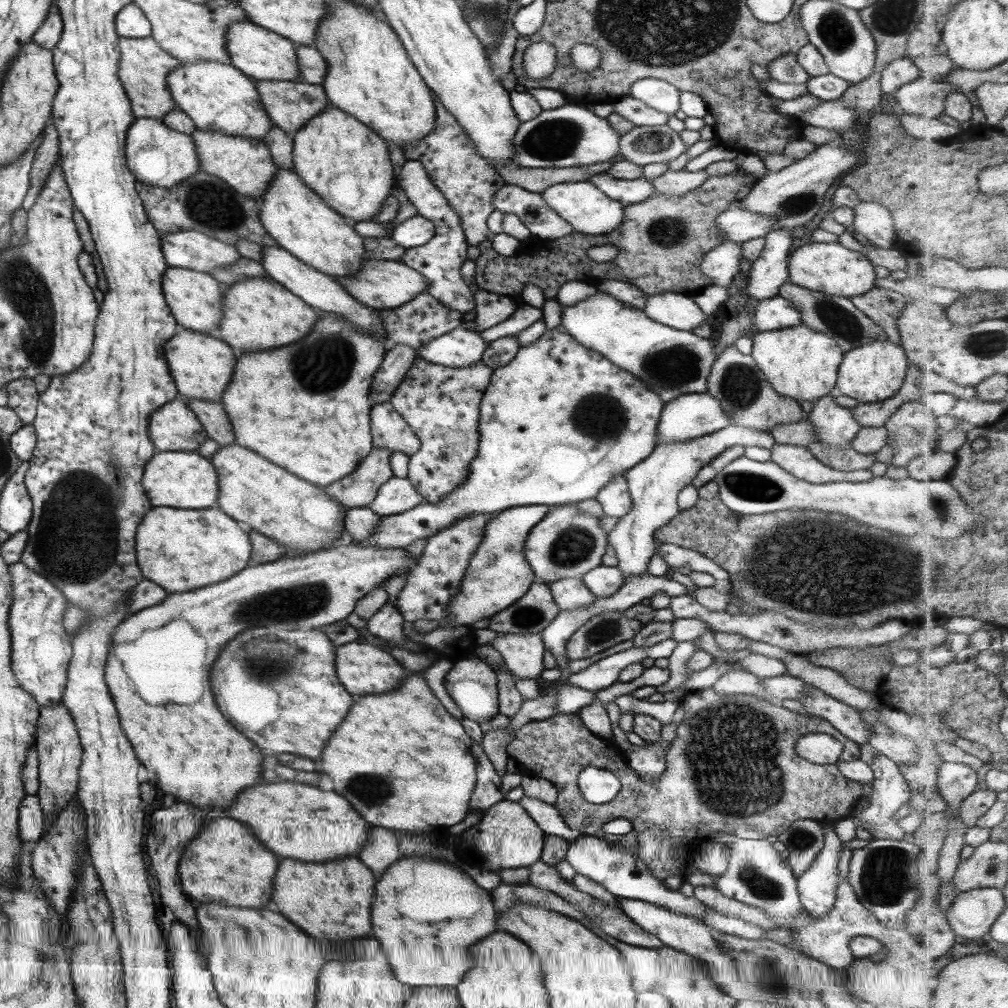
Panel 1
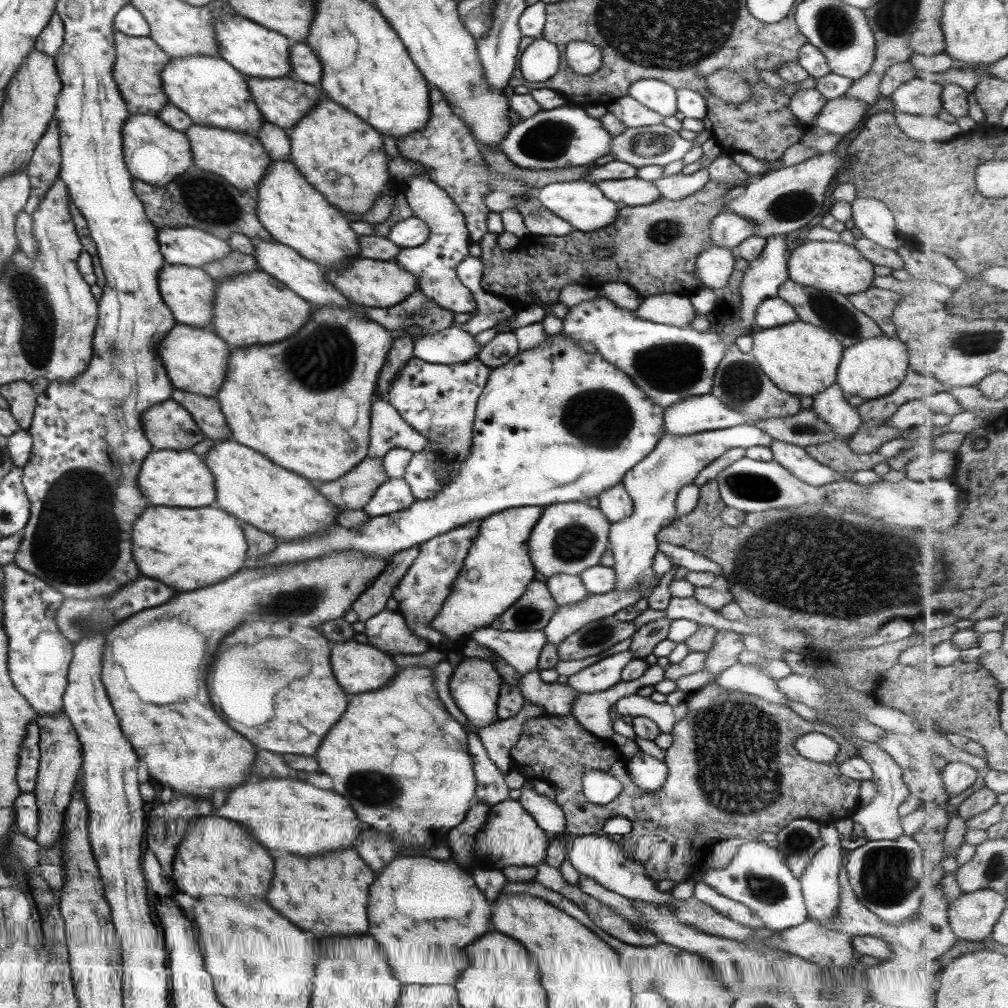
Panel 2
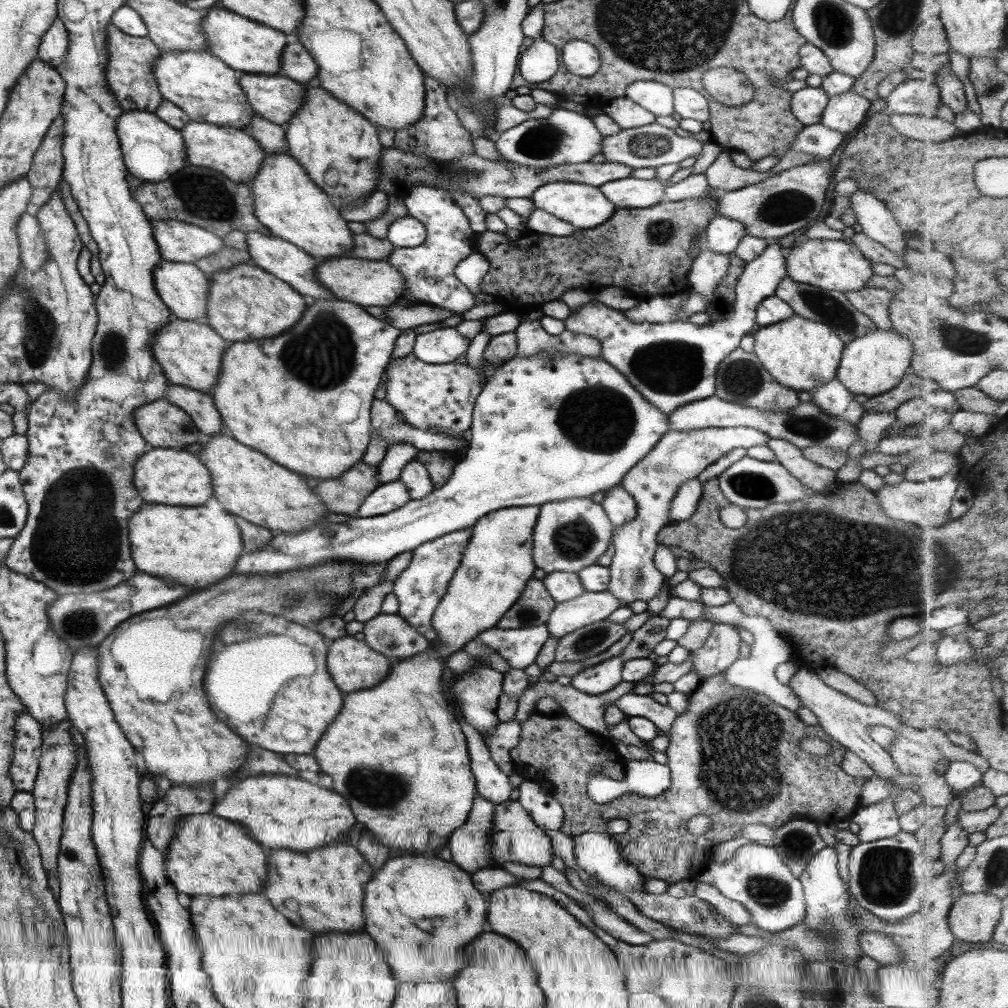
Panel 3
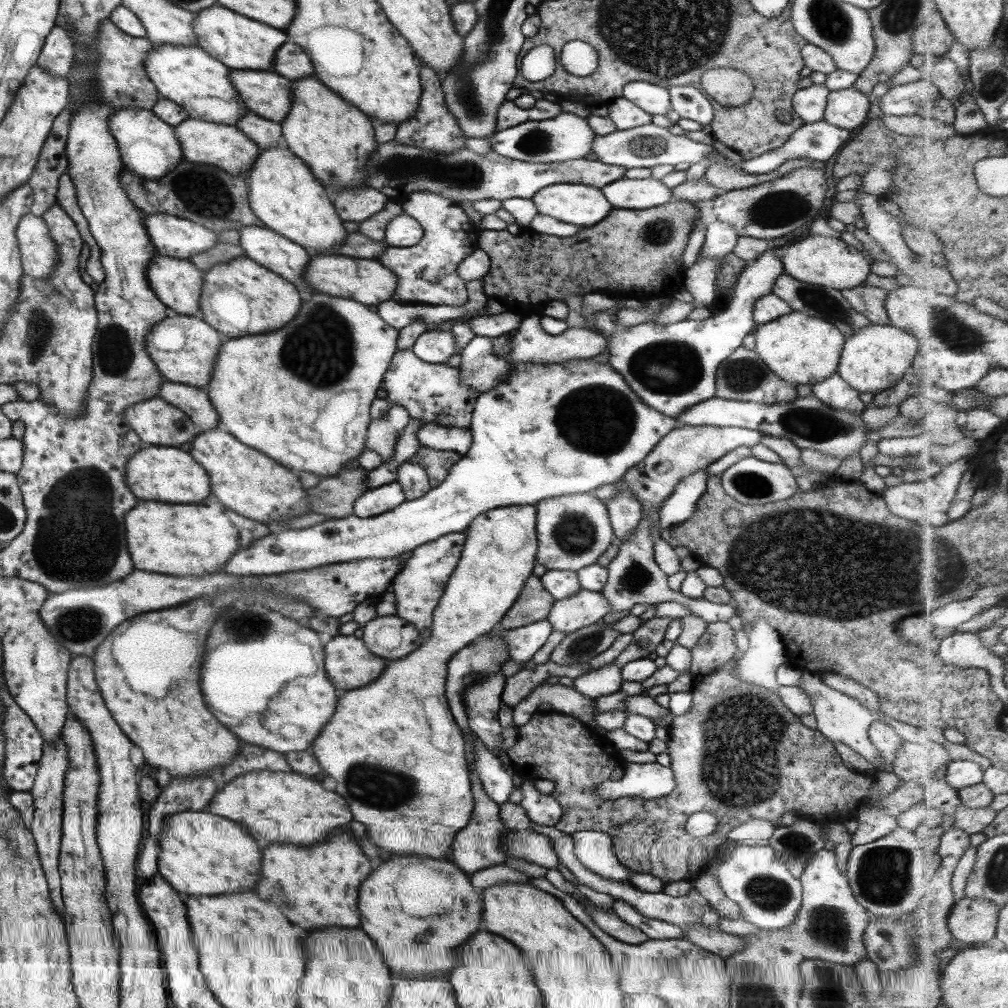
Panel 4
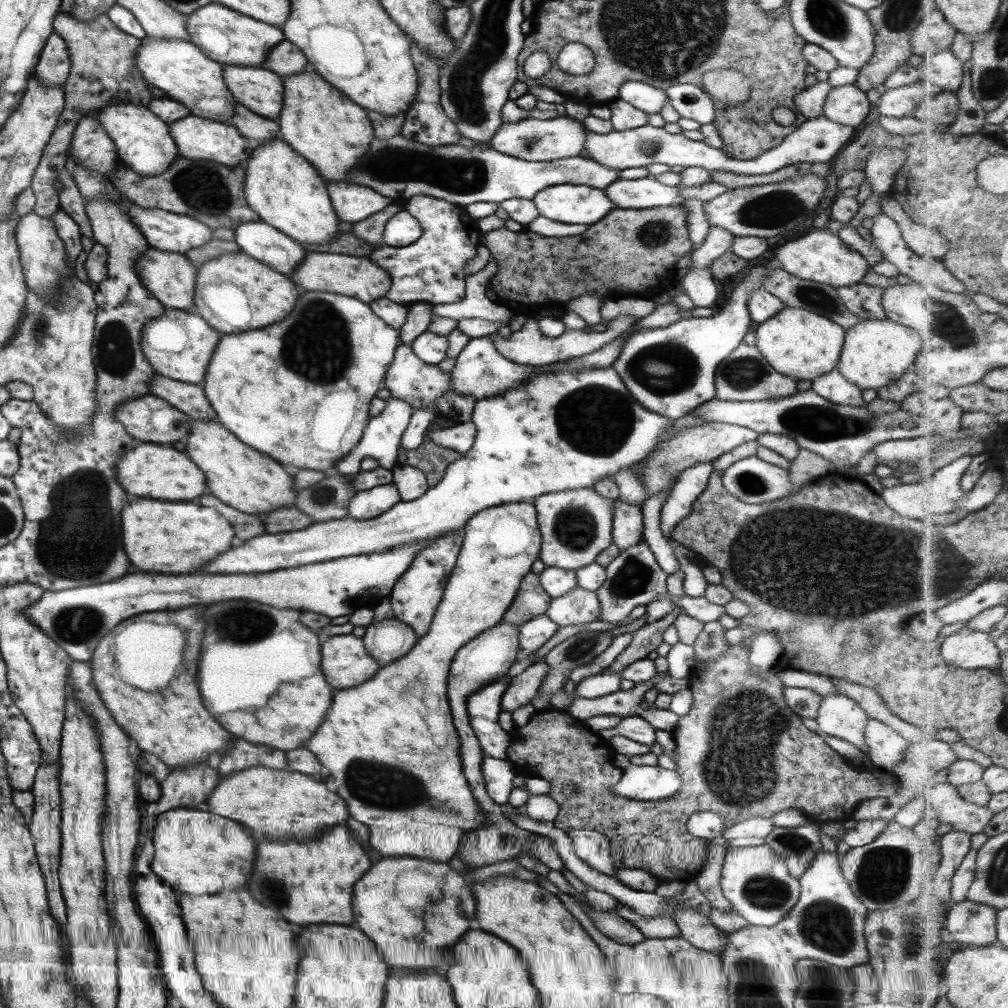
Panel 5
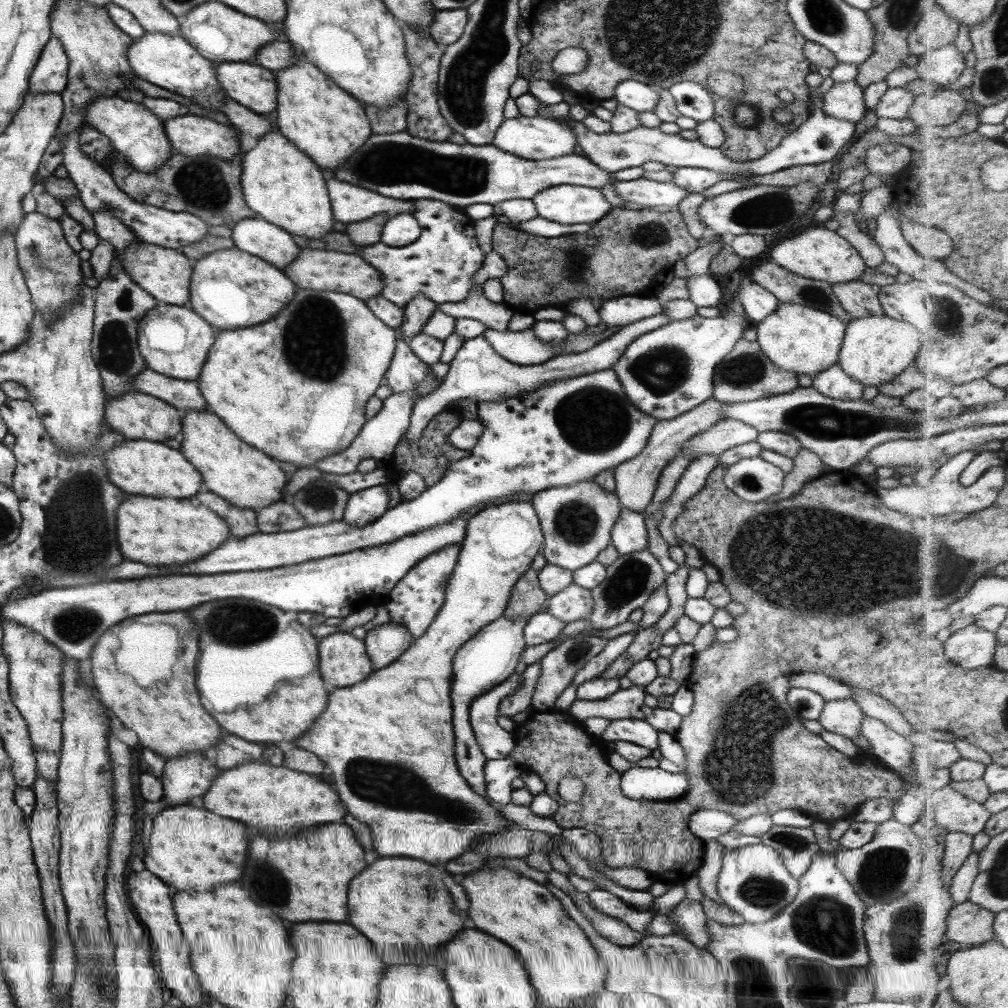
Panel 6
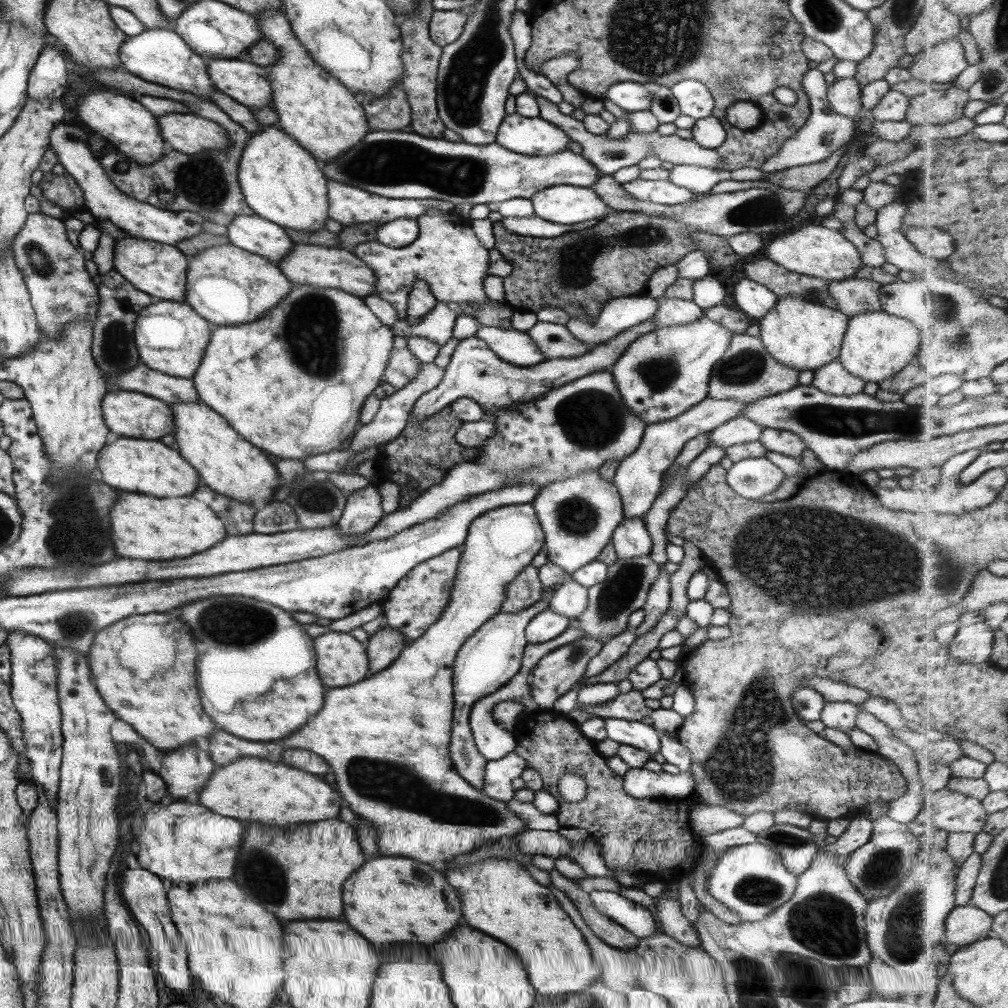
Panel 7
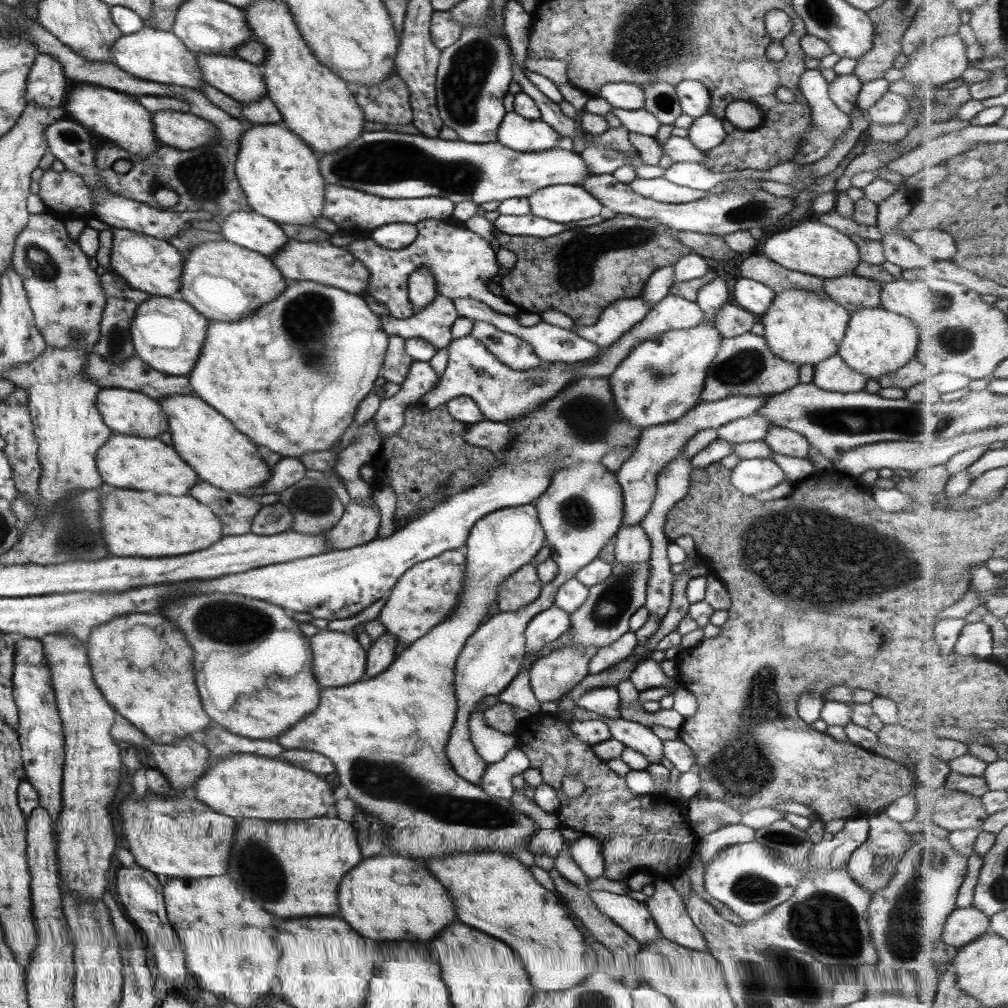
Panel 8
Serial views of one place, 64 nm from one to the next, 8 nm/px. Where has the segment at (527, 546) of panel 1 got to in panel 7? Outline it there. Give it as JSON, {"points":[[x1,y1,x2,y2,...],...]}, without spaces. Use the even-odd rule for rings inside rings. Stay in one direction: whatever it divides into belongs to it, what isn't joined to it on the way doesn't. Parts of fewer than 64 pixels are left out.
{"points":[[587,469,581,473,575,473,571,477,563,477,557,481,549,482,541,487,531,502,534,508,539,526,543,531,544,548,547,560,559,566,565,574,571,577,572,572,588,565,597,558,603,547,611,540,611,534,615,527,624,518,619,493,613,485,599,477,598,469]]}

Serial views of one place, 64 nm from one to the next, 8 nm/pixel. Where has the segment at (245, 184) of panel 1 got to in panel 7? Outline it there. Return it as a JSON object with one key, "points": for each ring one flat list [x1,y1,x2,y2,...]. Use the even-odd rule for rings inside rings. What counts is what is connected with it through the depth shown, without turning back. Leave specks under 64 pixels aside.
{"points":[[167,113,157,117,159,133,168,148,189,156,201,151,225,152,228,140,217,123,185,113]]}

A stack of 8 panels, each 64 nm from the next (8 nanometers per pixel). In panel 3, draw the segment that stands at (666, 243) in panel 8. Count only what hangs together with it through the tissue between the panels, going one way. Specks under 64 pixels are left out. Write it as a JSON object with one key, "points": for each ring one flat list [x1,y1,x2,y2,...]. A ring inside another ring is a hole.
{"points":[[709,189,704,198,695,198,670,202,660,201,645,209,625,209,613,212,613,215,599,226,591,229,573,229,571,236,549,236,526,231,515,241,509,241,505,233,485,230,474,243,478,252,487,259,489,269,479,284,479,289,489,296,493,296,497,303,510,313,516,315,526,314,529,310,540,308,544,302,559,300,565,290,593,291,591,286,615,286,633,294,637,301,645,298,681,294,689,290,686,278,693,259,688,256,690,246,695,236,703,236,705,227,709,224,709,213,716,215,717,198,719,191]]}

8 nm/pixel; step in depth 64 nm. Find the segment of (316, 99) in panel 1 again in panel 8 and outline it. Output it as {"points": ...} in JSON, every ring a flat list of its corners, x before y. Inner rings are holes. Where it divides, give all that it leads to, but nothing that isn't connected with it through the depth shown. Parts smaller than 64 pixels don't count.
{"points":[[196,54,203,82,241,104,267,94,260,65,235,56]]}

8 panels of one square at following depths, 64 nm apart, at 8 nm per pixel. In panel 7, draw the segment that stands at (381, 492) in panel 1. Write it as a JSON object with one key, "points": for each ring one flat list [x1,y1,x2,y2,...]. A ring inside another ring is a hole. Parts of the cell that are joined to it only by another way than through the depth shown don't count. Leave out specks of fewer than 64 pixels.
{"points":[[370,484,349,493,343,512,336,522,339,534,343,536,363,536,367,534,383,516,381,496,377,487]]}

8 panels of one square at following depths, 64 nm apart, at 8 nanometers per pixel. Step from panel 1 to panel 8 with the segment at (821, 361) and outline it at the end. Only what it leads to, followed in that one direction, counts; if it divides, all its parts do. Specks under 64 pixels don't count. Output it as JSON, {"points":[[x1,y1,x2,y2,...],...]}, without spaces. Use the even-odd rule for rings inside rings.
{"points":[[783,290,774,295,769,308,759,316,763,325,763,339,769,351,797,366,811,366,837,353,848,325,849,313,837,305,829,295,805,290]]}

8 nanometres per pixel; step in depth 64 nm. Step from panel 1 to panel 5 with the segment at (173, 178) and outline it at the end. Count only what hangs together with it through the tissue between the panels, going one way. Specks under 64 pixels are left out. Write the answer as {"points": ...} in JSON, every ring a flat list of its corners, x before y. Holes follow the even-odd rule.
{"points":[[109,103,95,110,97,122,112,140,120,165,143,177,162,174,173,163,178,153,169,135,168,124,157,118,147,107,129,103]]}

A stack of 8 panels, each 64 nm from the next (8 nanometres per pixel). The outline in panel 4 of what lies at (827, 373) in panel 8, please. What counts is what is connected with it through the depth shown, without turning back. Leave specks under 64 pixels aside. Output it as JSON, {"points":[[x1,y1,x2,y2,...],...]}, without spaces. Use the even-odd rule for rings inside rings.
{"points":[[835,372,831,376,815,383,811,387,812,394,823,405,840,411,849,411,859,416,866,405,859,399,859,393,845,384,845,381]]}

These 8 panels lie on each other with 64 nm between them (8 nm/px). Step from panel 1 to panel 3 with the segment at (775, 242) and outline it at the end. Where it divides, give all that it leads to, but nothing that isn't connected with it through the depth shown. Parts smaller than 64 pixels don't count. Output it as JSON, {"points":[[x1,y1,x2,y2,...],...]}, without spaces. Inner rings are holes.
{"points":[[769,244,757,258,750,260,744,266,735,286,735,302,731,308,725,308,721,319,709,321,705,325,695,325,688,320,679,319,661,324,649,324,649,322,631,322,625,318,623,311,613,310,609,306,603,306,599,302,589,301,581,305,577,310,570,312,563,320,564,330,571,333,581,333,593,337,599,341,601,352,599,356,608,362,617,372,625,376,633,388,658,408,662,414,669,415,677,406,683,406,687,402,695,402,714,395,715,372,717,366,726,354,738,347,739,340,749,334,749,330,755,326,755,309,761,300,775,295,777,284,786,277,785,258,781,255,779,244]]}

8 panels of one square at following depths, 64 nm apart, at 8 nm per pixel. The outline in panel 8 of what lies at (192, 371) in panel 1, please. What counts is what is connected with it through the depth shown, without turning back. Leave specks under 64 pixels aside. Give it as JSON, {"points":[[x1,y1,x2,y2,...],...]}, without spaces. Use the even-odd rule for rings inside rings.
{"points":[[149,296,149,298,145,299,145,301,137,306,137,309,135,309,135,316,151,314,151,312,159,312,159,314,163,314,163,316,177,316,177,318,175,318,175,320,177,320,175,346,173,346,173,348,163,348,161,342,155,342,155,344,159,344,159,346,147,344,147,342,143,340,141,332,133,332,133,330,131,330,131,328,133,328,131,324,129,333,131,334,131,342,135,350,135,355,157,372,171,376,188,376,197,362,197,357,199,357,199,351,201,351,202,342,205,341,209,321,196,310,193,310,192,306,189,306,189,304,183,302,182,299,178,297]]}

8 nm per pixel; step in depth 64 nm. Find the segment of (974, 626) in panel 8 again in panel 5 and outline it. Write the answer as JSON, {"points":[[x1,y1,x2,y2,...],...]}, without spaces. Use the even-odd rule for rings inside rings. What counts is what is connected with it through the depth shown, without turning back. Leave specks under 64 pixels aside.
{"points":[[961,630,943,642,943,656,949,664,967,670,988,668,1001,672,1001,650,995,646,996,635,979,630]]}

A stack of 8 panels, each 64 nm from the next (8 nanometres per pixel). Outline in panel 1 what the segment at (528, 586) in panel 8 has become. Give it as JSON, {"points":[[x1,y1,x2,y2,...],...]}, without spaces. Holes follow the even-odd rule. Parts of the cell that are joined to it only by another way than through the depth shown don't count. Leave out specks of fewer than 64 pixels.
{"points":[[533,582,521,598,489,618,488,630,496,634,540,634,559,611,548,585]]}

